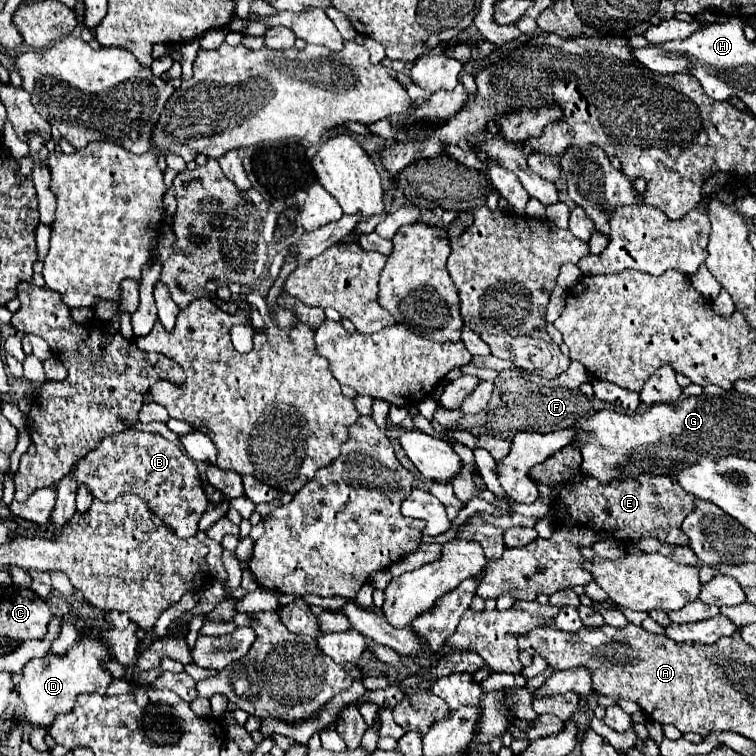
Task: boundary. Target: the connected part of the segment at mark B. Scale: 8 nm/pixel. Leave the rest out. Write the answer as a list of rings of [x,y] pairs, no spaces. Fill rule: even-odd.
[[[124,430],[106,436],[98,448],[90,450],[72,466],[68,476],[76,486],[88,486],[88,492],[102,502],[112,502],[126,492],[144,498],[148,508],[178,538],[196,536],[198,520],[208,508],[208,496],[194,460],[182,448],[152,432]]]

